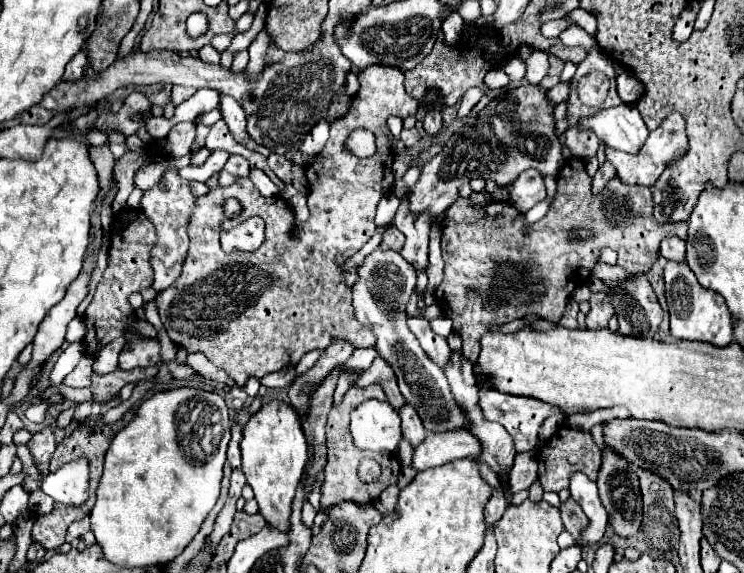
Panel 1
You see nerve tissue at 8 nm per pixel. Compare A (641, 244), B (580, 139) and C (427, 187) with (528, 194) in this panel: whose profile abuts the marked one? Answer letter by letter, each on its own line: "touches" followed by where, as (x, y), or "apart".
A: touches (515, 207)
B: apart
C: touches (523, 171)

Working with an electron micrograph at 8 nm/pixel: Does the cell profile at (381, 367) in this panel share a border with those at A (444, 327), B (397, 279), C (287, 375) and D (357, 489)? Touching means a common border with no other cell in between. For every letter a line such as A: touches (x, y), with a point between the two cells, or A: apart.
A: apart
B: touches (395, 378)
C: apart
D: touches (372, 384)

